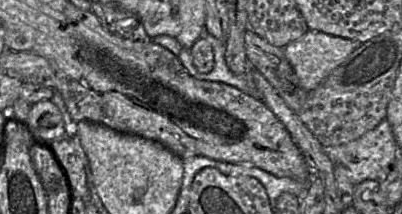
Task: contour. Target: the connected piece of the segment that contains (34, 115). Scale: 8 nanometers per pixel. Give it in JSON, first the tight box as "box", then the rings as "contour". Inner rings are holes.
{"box":[22,100,66,147],"contour":[[[51,100],[32,105],[28,118],[22,124],[35,145],[53,147],[54,140],[66,137],[63,116]]]}

